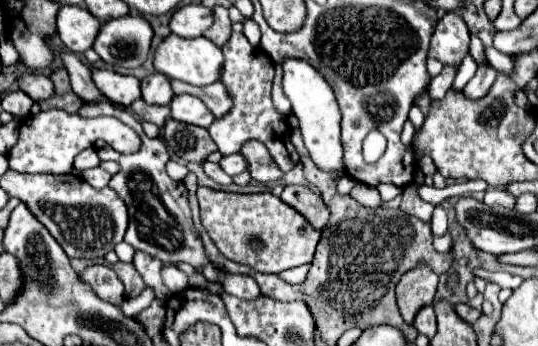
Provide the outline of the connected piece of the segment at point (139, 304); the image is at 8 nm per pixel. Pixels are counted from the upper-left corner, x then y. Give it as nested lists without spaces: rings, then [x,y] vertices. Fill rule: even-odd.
[[[146,288],[146,290],[144,290],[140,296],[136,296],[134,300],[132,300],[132,298],[126,298],[126,300],[120,304],[120,310],[122,310],[122,314],[124,314],[126,318],[136,316],[136,314],[140,314],[154,298],[156,298],[154,292],[152,292],[150,288]]]

